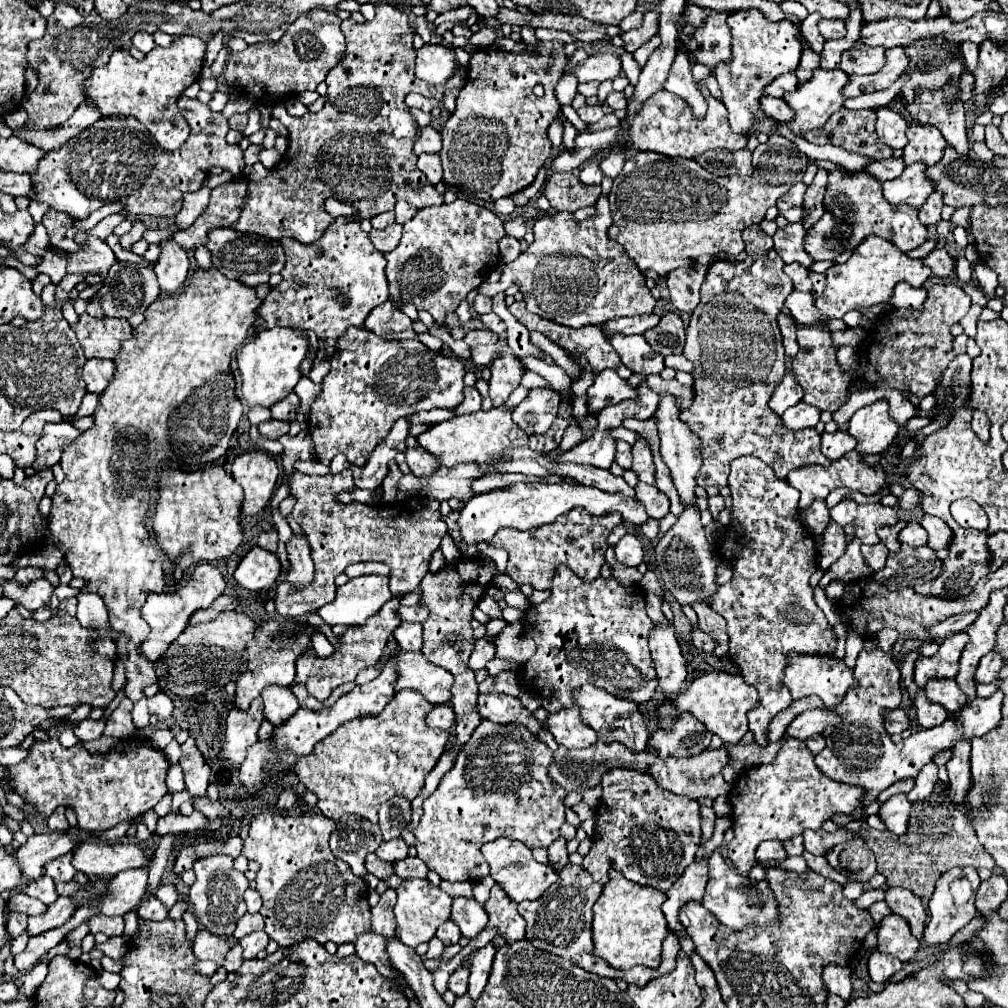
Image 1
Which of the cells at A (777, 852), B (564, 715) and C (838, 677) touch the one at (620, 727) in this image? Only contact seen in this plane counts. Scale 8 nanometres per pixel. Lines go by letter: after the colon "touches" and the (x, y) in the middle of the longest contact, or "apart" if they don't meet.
A: apart
B: touches (585, 722)
C: apart

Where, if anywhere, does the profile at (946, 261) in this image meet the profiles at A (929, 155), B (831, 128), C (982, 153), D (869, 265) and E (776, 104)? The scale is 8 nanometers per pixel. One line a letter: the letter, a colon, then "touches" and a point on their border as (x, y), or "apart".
A: apart
B: apart
C: apart
D: touches (927, 266)
E: apart

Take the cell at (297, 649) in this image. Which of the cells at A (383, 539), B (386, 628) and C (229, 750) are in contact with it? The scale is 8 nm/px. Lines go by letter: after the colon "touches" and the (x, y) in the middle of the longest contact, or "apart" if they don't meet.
A: touches (289, 617)
B: touches (294, 665)
C: touches (249, 705)

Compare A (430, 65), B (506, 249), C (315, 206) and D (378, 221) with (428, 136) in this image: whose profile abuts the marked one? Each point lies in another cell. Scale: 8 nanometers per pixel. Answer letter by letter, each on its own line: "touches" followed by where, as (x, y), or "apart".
A: apart
B: apart
C: touches (413, 143)
D: apart

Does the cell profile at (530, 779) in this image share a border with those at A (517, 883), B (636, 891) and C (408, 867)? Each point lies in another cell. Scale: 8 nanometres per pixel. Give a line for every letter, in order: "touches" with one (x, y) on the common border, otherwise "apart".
A: touches (494, 840)
B: apart
C: touches (423, 862)

